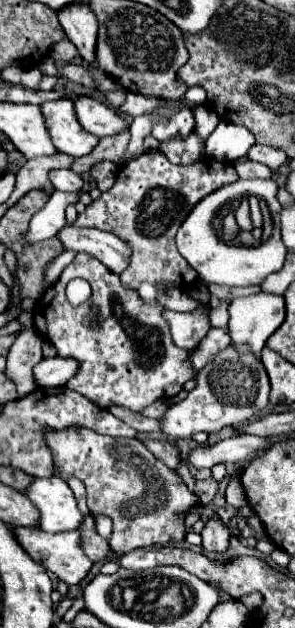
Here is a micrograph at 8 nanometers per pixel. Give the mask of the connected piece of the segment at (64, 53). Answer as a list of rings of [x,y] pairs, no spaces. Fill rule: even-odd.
[[[63,40],[63,42],[57,42],[55,46],[51,46],[51,54],[49,56],[55,62],[71,62],[77,56],[77,48],[69,40]]]

